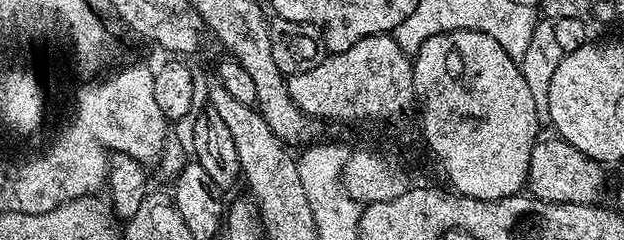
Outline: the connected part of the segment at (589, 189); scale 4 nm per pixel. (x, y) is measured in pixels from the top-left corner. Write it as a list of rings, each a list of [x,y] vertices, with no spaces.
[[[560,137],[553,139],[540,138],[531,151],[529,157],[529,171],[527,173],[526,186],[530,194],[536,199],[543,199],[546,203],[594,203],[598,204],[603,195],[603,190],[607,187],[607,175],[603,172],[604,164],[595,159],[591,159],[579,149],[574,148]]]

